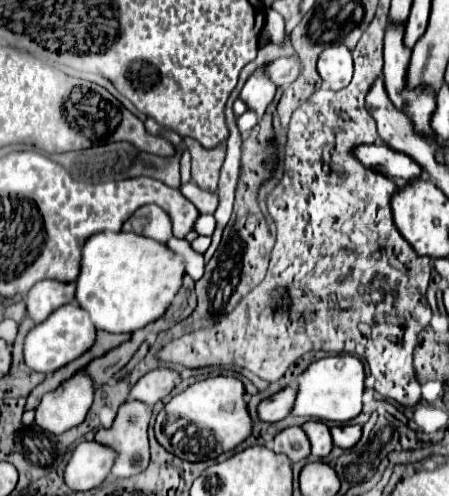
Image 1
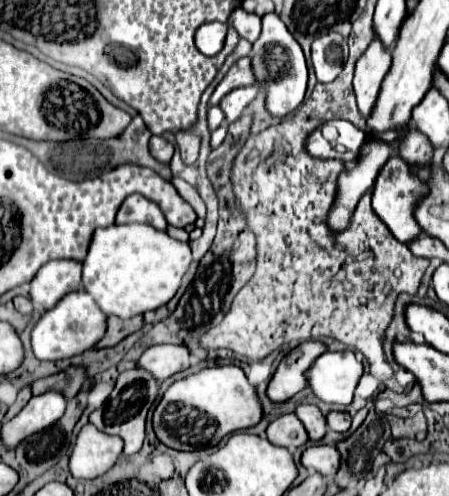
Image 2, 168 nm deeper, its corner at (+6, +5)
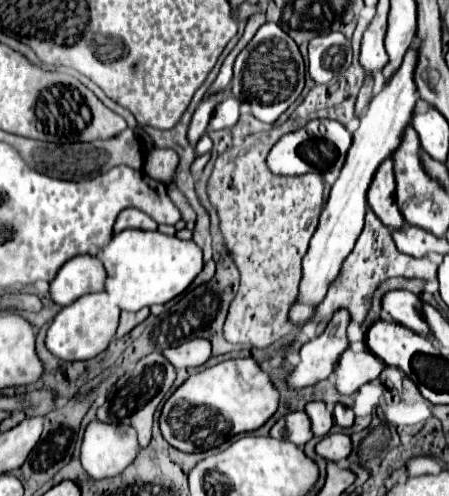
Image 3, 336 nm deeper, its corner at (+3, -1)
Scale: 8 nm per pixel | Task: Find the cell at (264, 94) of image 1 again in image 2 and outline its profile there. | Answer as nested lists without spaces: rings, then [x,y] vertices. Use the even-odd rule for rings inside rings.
[[[245,86],[245,88],[231,90],[231,92],[219,102],[219,106],[221,106],[223,114],[225,114],[225,122],[235,122],[235,120],[243,114],[245,106],[255,98],[257,90],[259,90],[257,86]]]

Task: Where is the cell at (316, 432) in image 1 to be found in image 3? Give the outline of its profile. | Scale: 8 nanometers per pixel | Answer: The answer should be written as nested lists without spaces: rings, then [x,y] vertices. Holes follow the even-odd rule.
[[[310,402],[306,404],[306,414],[310,418],[310,424],[312,424],[312,434],[314,436],[326,436],[328,430],[332,428],[334,420],[332,420],[332,412],[326,408],[324,402]]]

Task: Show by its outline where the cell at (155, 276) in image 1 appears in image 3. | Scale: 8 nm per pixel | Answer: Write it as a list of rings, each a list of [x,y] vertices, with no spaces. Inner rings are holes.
[[[124,230],[100,250],[100,262],[106,270],[106,292],[120,310],[138,312],[144,306],[166,304],[182,294],[202,270],[202,250],[192,240],[180,240],[162,232]]]

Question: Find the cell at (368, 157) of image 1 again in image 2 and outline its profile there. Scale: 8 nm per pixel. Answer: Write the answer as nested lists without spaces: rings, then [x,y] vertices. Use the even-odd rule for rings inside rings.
[[[329,120],[321,124],[309,138],[305,138],[305,150],[313,158],[321,160],[341,160],[355,162],[367,134],[345,120]]]

